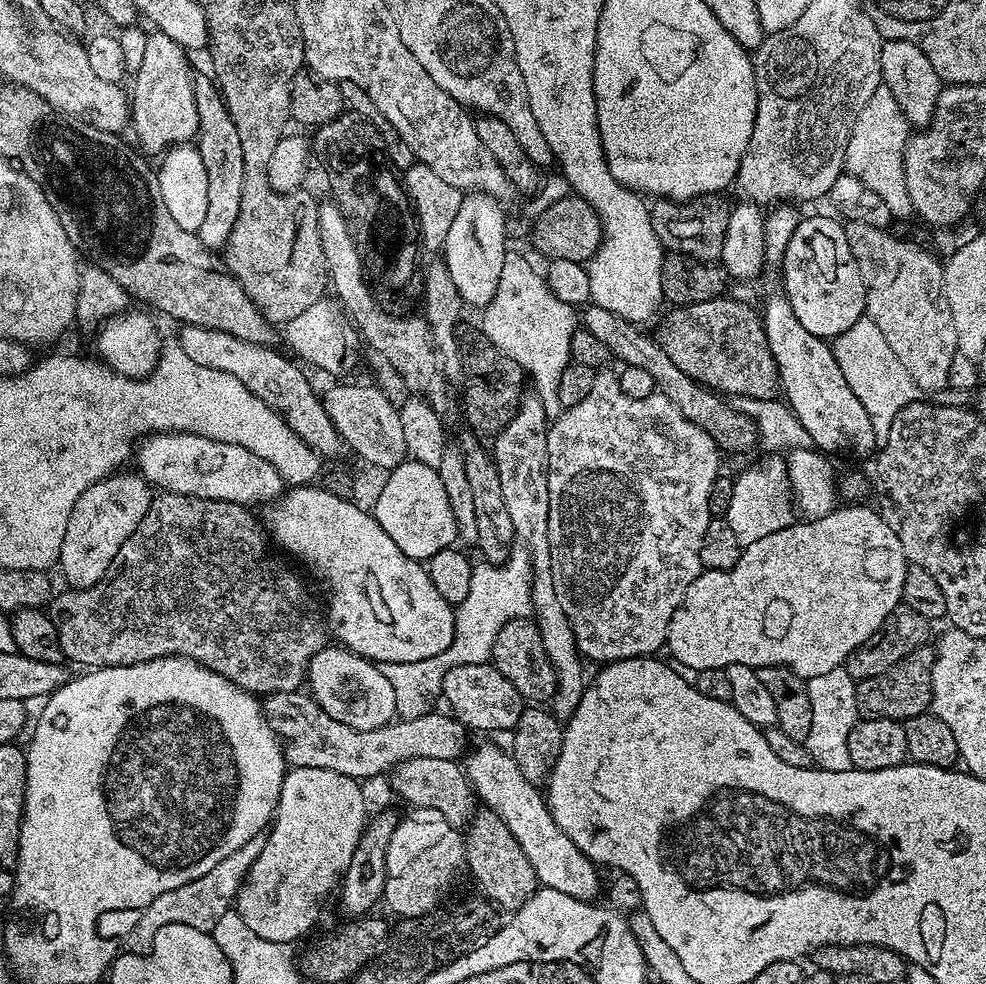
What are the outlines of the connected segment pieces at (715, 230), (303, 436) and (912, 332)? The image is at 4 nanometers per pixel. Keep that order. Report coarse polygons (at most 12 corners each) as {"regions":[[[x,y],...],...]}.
{"regions":[[[723,195],[657,199],[654,234],[669,253],[719,261]],[[193,324],[178,343],[232,374],[321,457],[342,441],[299,363]],[[883,228],[844,233],[867,319],[921,393],[958,353],[931,251]]]}

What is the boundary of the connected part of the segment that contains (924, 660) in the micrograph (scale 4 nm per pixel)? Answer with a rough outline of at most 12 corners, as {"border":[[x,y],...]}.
{"border":[[935,647],[859,681],[860,719],[903,722],[932,707]]}

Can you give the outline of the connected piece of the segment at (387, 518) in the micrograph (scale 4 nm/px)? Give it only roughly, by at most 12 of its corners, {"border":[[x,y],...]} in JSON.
{"border":[[391,469],[374,509],[411,560],[457,543],[439,471]]}

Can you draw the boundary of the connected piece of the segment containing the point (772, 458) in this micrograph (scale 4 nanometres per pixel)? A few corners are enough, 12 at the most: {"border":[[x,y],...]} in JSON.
{"border":[[785,457],[733,479],[724,519],[742,548],[797,521]]}

